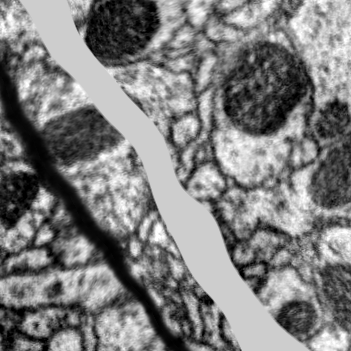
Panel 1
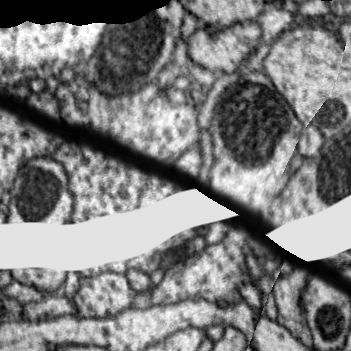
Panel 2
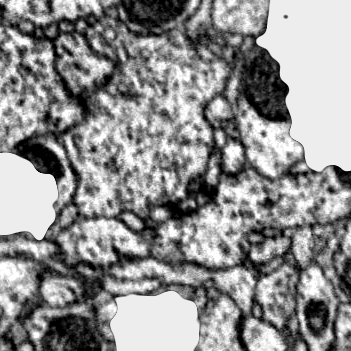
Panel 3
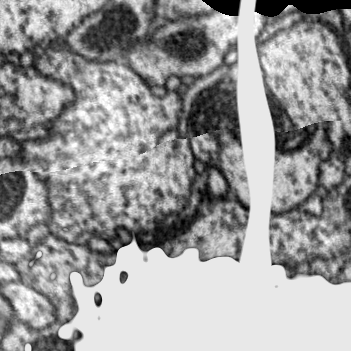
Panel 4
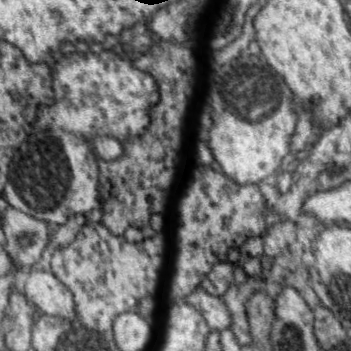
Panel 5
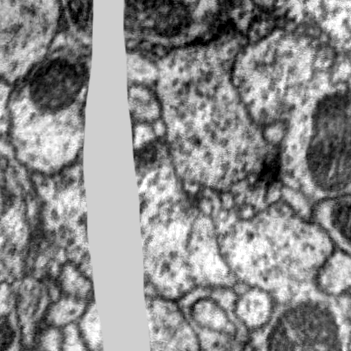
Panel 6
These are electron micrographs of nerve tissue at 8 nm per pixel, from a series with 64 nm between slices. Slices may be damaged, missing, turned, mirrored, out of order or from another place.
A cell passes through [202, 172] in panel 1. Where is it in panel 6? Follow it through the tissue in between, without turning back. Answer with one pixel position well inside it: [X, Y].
[142, 133]

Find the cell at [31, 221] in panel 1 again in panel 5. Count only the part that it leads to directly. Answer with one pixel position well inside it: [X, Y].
[102, 95]

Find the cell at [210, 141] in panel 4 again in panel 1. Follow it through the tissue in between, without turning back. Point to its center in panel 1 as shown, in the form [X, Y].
[185, 130]

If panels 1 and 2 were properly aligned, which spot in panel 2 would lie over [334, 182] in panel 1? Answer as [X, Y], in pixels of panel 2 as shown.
[340, 176]

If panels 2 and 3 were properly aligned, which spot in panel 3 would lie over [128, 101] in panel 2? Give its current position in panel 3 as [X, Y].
[156, 45]

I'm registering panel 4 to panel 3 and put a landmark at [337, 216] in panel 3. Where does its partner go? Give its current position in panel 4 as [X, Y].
[335, 256]

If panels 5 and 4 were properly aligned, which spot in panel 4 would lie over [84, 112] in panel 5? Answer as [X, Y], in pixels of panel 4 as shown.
[8, 123]

